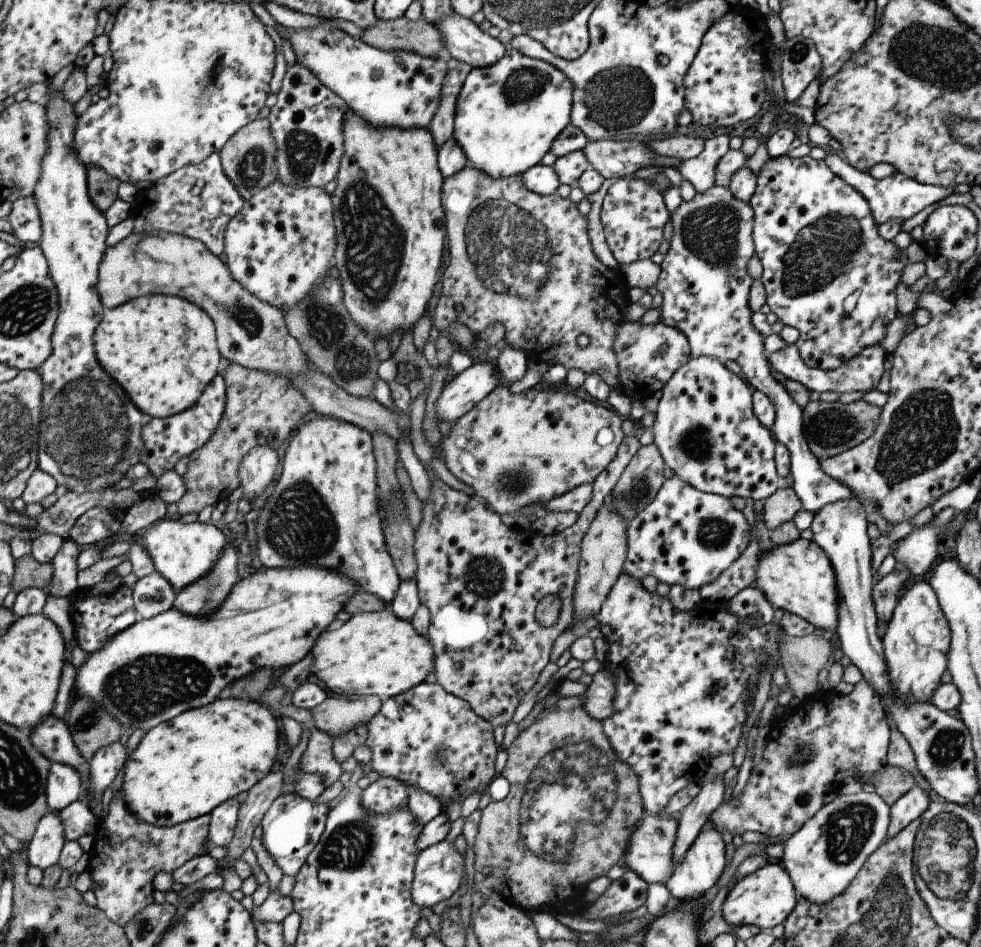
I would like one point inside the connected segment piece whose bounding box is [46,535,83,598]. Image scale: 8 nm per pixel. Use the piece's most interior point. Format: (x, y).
(65, 568)

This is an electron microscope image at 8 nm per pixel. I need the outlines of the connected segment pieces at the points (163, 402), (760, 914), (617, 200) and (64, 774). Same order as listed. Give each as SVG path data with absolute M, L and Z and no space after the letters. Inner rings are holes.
M163 294L144 295L125 302L116 308L105 308L104 314L102 314L102 318L100 318L100 322L98 322L96 332L94 333L94 352L96 352L96 358L98 358L100 366L102 366L102 370L106 370L106 374L110 374L110 378L113 378L116 382L120 382L120 386L130 394L132 404L136 408L140 408L140 412L146 413L154 418L174 416L174 414L178 414L194 406L194 403L198 402L198 399L202 396L206 386L218 375L218 363L221 358L215 326L210 316L208 316L208 313L198 308L194 303L188 302L185 298Z
M771 860L766 866L738 881L730 892L722 895L722 918L730 925L757 926L763 931L783 924L797 905L797 894L790 875L779 861Z
M635 176L617 178L603 198L600 218L608 248L619 265L650 259L664 239L664 226L670 220L664 194L658 186Z
M59 762L50 765L45 793L51 811L64 810L74 801L86 801L78 772Z

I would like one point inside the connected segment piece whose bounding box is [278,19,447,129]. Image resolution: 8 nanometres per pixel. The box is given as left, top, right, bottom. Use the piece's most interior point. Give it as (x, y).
(396, 89)

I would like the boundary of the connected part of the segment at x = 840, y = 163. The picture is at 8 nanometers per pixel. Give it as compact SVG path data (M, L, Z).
M833 148L828 149L824 159L828 168L834 174L837 174L844 182L847 182L854 190L857 190L868 200L877 225L884 224L884 222L888 222L892 218L908 220L908 218L912 218L912 216L916 216L918 212L924 210L926 206L940 202L954 192L953 188L942 188L936 185L925 185L916 182L916 180L912 180L898 171L882 179L874 178L870 174L850 166L850 163L845 161L841 153L836 152Z

